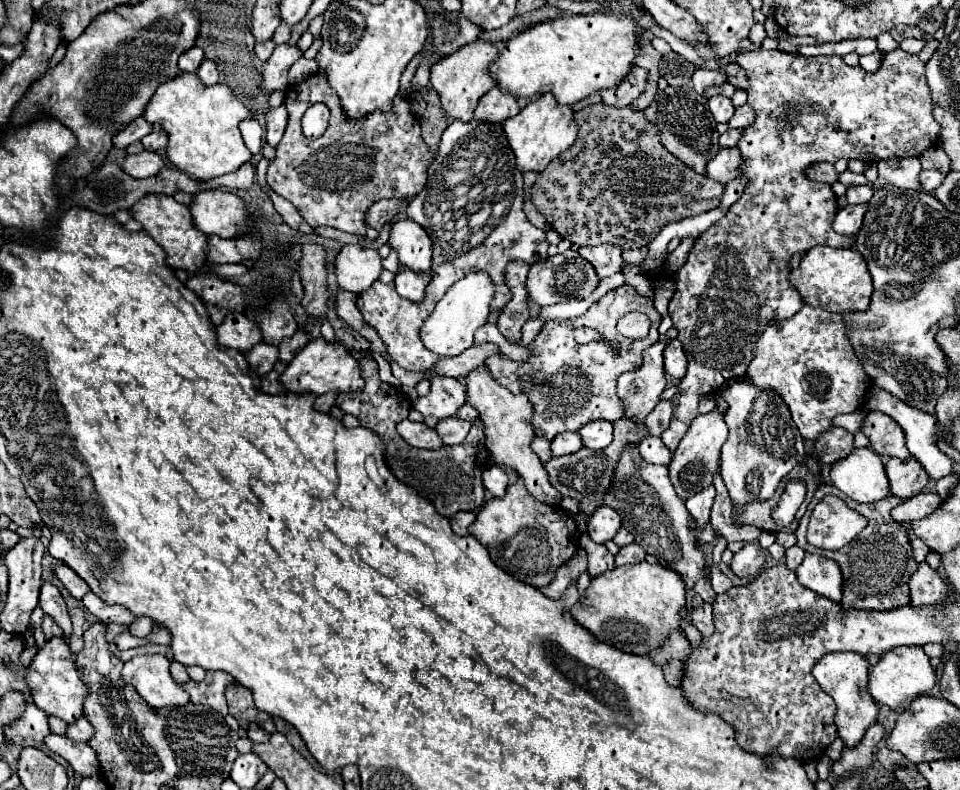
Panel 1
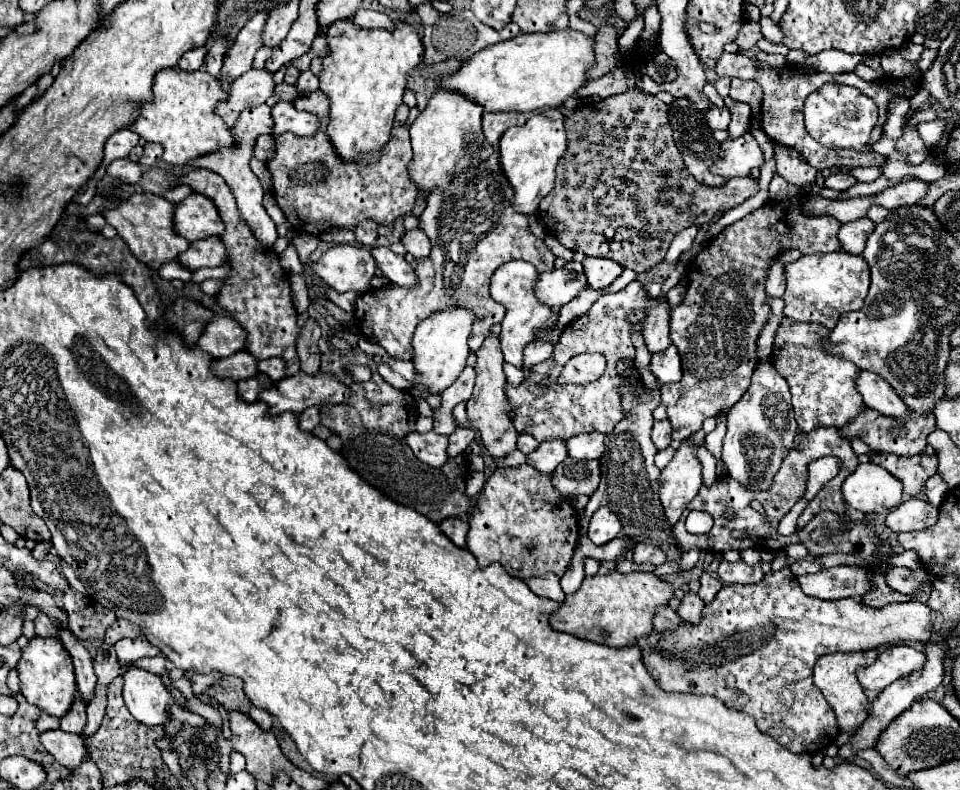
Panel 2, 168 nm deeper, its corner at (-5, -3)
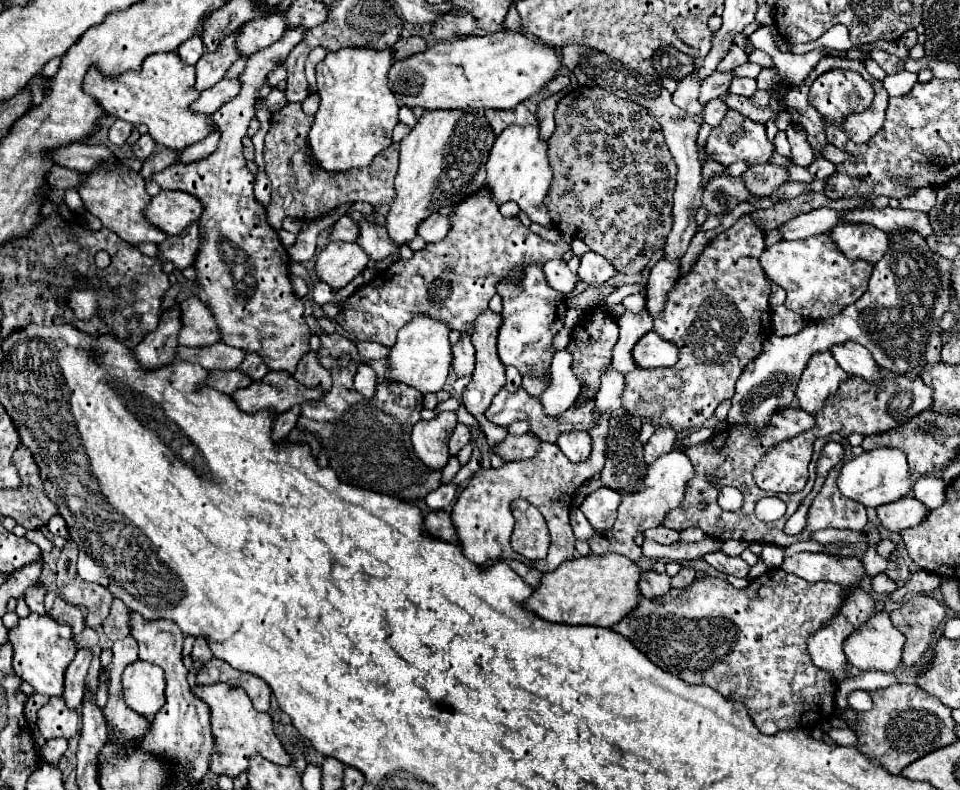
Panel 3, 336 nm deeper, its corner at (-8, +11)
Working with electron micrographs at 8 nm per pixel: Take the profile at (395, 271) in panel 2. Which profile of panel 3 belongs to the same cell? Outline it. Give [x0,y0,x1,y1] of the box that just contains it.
[357,221,399,261]

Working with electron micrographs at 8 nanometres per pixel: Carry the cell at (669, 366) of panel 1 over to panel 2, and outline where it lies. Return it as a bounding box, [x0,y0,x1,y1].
[650,345,682,383]

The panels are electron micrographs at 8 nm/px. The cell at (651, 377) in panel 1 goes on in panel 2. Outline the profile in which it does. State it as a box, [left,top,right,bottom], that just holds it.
[642,295,672,353]

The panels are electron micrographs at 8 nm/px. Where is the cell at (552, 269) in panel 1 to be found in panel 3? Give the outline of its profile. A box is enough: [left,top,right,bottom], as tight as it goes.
[543,259,579,295]

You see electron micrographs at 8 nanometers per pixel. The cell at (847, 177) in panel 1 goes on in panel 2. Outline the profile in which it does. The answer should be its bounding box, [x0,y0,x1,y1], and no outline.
[824,173,856,191]

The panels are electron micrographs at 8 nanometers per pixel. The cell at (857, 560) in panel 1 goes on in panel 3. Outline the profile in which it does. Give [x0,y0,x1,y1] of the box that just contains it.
[871,573,897,595]

